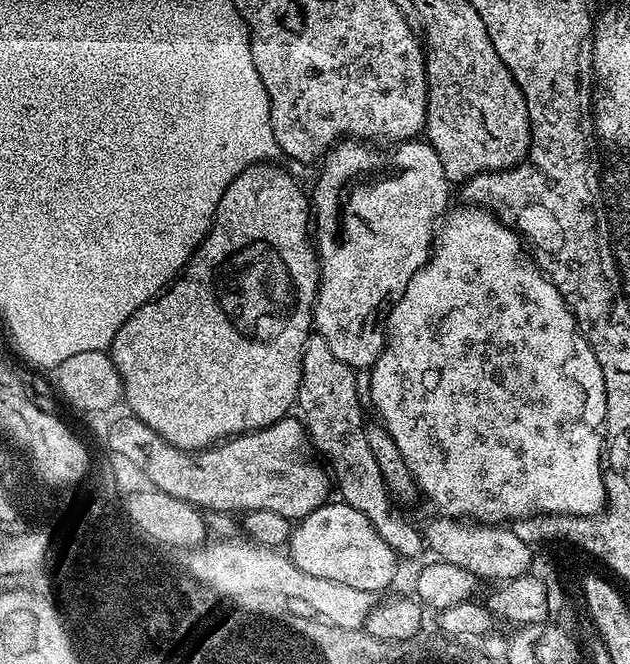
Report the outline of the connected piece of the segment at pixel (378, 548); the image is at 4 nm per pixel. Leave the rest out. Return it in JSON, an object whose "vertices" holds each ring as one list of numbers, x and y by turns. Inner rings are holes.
{"vertices":[[343,502,326,503,299,521,291,529,286,548,298,570,314,574,314,578,342,582,342,586,354,586,354,590,380,594,396,576,395,550,382,540,366,515]]}

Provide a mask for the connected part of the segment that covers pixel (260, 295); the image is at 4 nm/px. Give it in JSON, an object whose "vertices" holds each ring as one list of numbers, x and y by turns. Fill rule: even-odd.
{"vertices":[[265,162,263,164,252,164,238,174,238,178,234,178,234,182,230,182,230,186,226,186,226,194,222,194,222,202,218,202,216,207,216,216,212,219,212,229,210,229,204,236,204,241,199,244,194,253,188,260,188,265,184,268,182,275,173,280,163,292,160,293,156,299,146,302,146,306,142,306,138,310,134,310,134,314,130,314,130,318,126,318,126,322,122,322,122,326,118,330,118,334,114,334,114,342,110,349,112,362,118,374,120,375,120,382,124,387,124,394,122,397,123,403,128,403,127,411,135,416,137,420,142,421,150,430,154,430,154,434,158,434,164,443,174,446,178,450,189,454,199,454,205,448,211,448,223,441,231,440,234,436,244,436,247,432,260,432,263,428,269,428,274,422,278,422,282,417,289,415,293,411,296,403,296,395,299,390,299,380,302,378,302,362,303,350,310,333,314,328,314,321,312,318,312,308,316,304,316,291,320,285,320,262,314,247,313,237,310,235,310,196,307,191,300,189,300,184,287,172,284,168,279,168,279,163]]}

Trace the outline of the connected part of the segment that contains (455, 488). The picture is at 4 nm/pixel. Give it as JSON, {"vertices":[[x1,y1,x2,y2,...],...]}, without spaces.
{"vertices":[[452,206,444,213,434,233,431,256,418,274,410,278,406,290,402,290,402,298,398,298,388,315,384,348,372,363,367,393,380,415,377,416,379,423,390,430,390,438,416,479,417,489,428,495,429,502,440,511,437,513,441,517,467,518,472,522,500,526,525,516,598,516,606,507,602,436,595,432,591,423,585,428,575,424,575,416,582,414,588,420,605,417,605,382,594,350,577,328,574,317,569,318,564,312,568,303,562,294,531,259,528,261,520,253,521,237,487,208,463,207]]}

